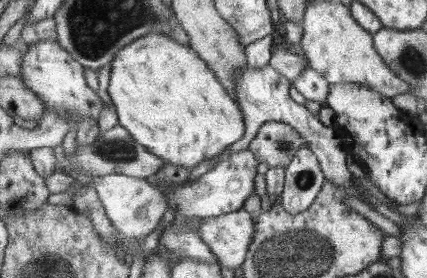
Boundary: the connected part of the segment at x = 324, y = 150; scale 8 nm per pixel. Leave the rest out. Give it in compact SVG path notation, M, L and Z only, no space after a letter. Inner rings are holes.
M270 64L266 68L252 68L246 65L246 68L242 70L242 74L236 78L236 92L237 102L239 103L240 110L242 110L242 118L244 118L244 126L246 126L246 134L242 140L234 142L232 146L228 146L222 154L218 157L210 160L204 160L200 162L198 166L194 166L188 174L188 180L193 181L201 175L203 175L210 168L214 167L224 156L230 154L236 154L241 151L249 149L250 144L257 137L261 126L267 122L287 122L290 126L293 126L310 144L310 148L316 154L318 160L321 162L322 170L324 171L325 178L331 180L335 185L338 185L341 189L344 189L349 196L358 194L354 189L355 179L352 176L352 172L348 170L348 164L346 164L346 152L343 149L343 140L333 126L324 126L318 119L318 116L313 112L310 112L306 106L294 102L290 98L290 88L293 84L286 76L280 74L280 72L273 69Z

